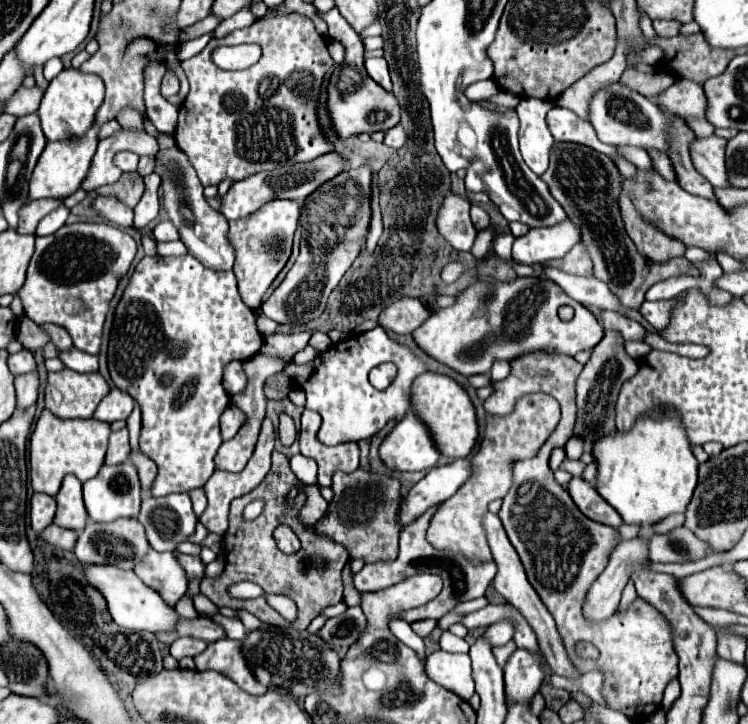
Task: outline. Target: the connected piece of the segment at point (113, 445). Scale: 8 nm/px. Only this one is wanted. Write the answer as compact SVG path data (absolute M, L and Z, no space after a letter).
M128 428L112 432L110 444L108 444L108 454L106 454L106 464L120 464L120 462L128 460L128 454L130 454Z

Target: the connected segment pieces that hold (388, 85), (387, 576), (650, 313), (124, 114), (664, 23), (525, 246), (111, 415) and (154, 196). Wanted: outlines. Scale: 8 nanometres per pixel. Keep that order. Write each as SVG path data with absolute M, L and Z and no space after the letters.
M368 58L366 60L366 70L368 76L378 82L384 90L392 90L392 82L390 82L390 74L388 74L388 64L384 58Z
M432 506L428 508L422 516L418 516L412 524L408 524L402 532L400 532L400 554L396 560L392 562L374 562L374 564L364 564L364 568L354 574L354 586L360 592L380 592L384 588L390 588L392 584L420 574L420 572L432 572L432 574L440 574L444 580L444 588L440 592L440 596L436 596L436 600L416 608L416 610L406 610L402 612L402 620L416 622L416 620L426 620L426 618L434 618L440 620L446 612L450 612L458 602L466 602L466 600L474 600L484 596L486 588L490 586L490 582L496 576L496 562L480 562L474 564L470 558L460 556L458 552L452 550L436 550L428 540L426 540L426 530L430 526L432 516L438 512L440 506Z
M676 300L644 301L640 306L640 314L656 328L662 330L670 322L670 312Z
M122 110L122 112L118 114L118 122L120 122L120 126L124 126L126 130L139 132L145 130L142 116L140 116L138 112L134 112L134 110Z
M654 20L654 30L658 36L676 36L680 34L682 24L674 20Z
M570 220L556 228L532 228L528 234L514 240L512 258L518 264L536 266L544 260L562 258L576 242L580 242L580 230Z
M112 388L110 394L98 404L94 418L102 422L114 422L114 420L126 420L134 408L134 400L130 394Z
M154 172L144 178L144 184L146 184L144 196L134 208L134 228L144 228L148 222L152 222L158 216L160 210L160 200L158 200L160 176Z

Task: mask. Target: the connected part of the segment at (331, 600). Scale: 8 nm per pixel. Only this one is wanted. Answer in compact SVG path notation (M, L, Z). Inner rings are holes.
M272 452L272 468L270 468L268 476L250 494L246 494L242 498L236 498L232 502L232 506L230 506L230 528L224 534L226 568L224 568L224 572L220 576L204 578L200 582L200 592L206 598L210 598L218 608L222 608L222 606L228 606L228 608L234 608L234 610L240 608L240 610L248 610L250 614L254 614L256 618L260 618L260 620L264 620L264 622L268 622L272 626L278 626L278 628L284 628L284 630L288 630L288 628L306 630L308 624L322 612L322 608L338 604L342 600L342 568L350 560L350 554L340 542L334 542L332 538L328 538L324 534L318 534L312 526L306 526L300 520L296 520L296 512L306 504L304 486L306 484L302 480L298 480L296 474L290 470L290 458L284 456L282 452ZM292 488L298 488L300 496L296 498L296 506L290 512L286 512L284 502L286 502L286 494ZM256 498L264 498L266 508L256 520L248 522L248 520L242 518L242 512L244 512L246 504L256 500ZM278 524L288 524L296 532L296 536L302 542L300 552L296 552L296 554L280 554L280 550L278 550L278 546L274 542L274 536L272 536L272 532L276 530ZM306 558L318 558L324 564L322 564L322 568L306 570L304 568ZM244 580L250 580L250 582L258 584L266 594L286 594L286 596L290 596L298 604L296 622L292 624L292 622L280 620L278 612L268 606L264 596L250 598L250 600L232 598L228 594L228 588L232 584L244 582Z

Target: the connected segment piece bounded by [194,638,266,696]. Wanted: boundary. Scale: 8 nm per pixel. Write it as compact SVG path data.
M216 640L208 644L208 648L194 658L198 670L216 670L224 676L230 676L242 690L248 694L264 694L266 686L258 682L248 660L244 656L244 648L240 640Z

